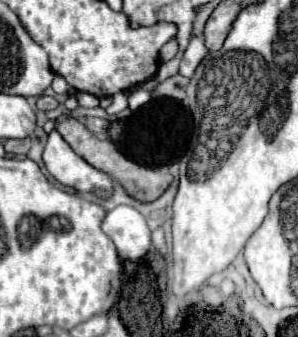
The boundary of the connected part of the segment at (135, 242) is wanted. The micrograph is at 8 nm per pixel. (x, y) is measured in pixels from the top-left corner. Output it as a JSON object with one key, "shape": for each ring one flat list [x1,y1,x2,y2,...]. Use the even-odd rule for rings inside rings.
{"shape":[[117,206,109,210,101,228,125,260,141,260,151,248,151,232,145,216,133,206]]}

